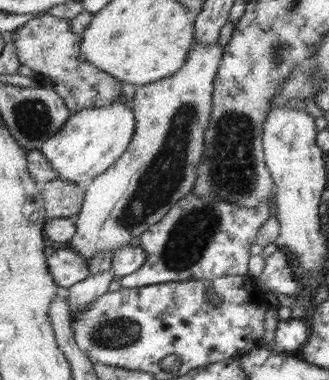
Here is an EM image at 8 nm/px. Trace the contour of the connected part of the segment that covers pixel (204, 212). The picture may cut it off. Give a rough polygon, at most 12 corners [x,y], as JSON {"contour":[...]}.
{"contour":[[191,193],[122,287],[248,275],[272,208]]}

